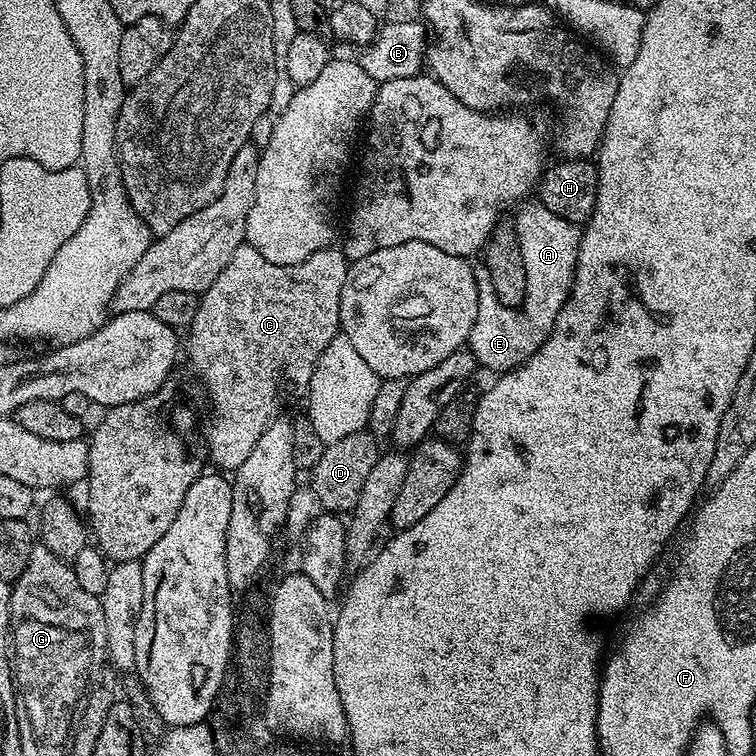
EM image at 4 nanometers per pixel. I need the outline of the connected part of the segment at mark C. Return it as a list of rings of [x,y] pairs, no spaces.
[[[245,242],[240,245],[238,250],[234,250],[234,258],[230,258],[230,262],[226,262],[226,270],[222,270],[222,274],[218,274],[218,278],[214,278],[212,285],[200,296],[198,314],[194,314],[194,322],[186,332],[188,360],[192,363],[193,370],[204,379],[204,384],[208,387],[208,400],[212,403],[212,417],[209,420],[207,417],[206,420],[206,452],[211,463],[213,460],[220,467],[217,469],[235,470],[238,466],[242,466],[242,462],[246,462],[250,450],[254,450],[254,442],[258,442],[258,438],[262,438],[269,422],[281,415],[280,407],[284,404],[284,396],[293,392],[300,398],[307,397],[310,378],[314,374],[318,358],[322,358],[326,346],[330,346],[330,342],[340,332],[340,299],[349,263],[350,261],[343,251],[339,247],[333,246],[318,250],[318,254],[310,254],[310,258],[306,258],[294,266],[278,266],[274,262],[266,262],[266,258],[262,258],[262,254],[258,254],[258,250],[254,250]]]

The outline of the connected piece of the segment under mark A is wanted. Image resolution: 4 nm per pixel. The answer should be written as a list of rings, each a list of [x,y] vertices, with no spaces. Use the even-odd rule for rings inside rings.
[[[539,202],[523,203],[516,214],[514,227],[519,250],[524,254],[523,265],[527,270],[524,301],[528,303],[528,353],[533,356],[552,332],[562,306],[568,301],[576,274],[581,229],[552,214]]]

